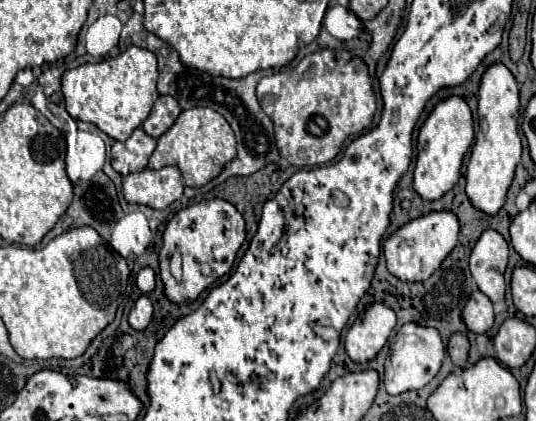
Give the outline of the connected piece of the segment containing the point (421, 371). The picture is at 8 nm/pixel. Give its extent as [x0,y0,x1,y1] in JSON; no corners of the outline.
[383,323,445,395]

